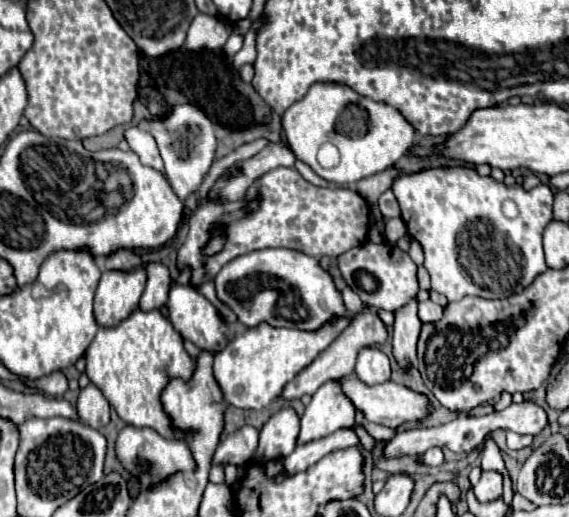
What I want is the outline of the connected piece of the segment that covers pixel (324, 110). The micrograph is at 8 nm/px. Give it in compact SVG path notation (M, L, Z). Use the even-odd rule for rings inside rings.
M315 83L301 101L285 111L281 125L295 157L307 163L319 177L341 187L353 187L357 181L371 177L369 149L377 153L377 173L381 173L407 155L415 143L415 129L395 107L363 97L343 83ZM327 141L341 153L341 163L333 169L323 169L317 163L317 151Z

